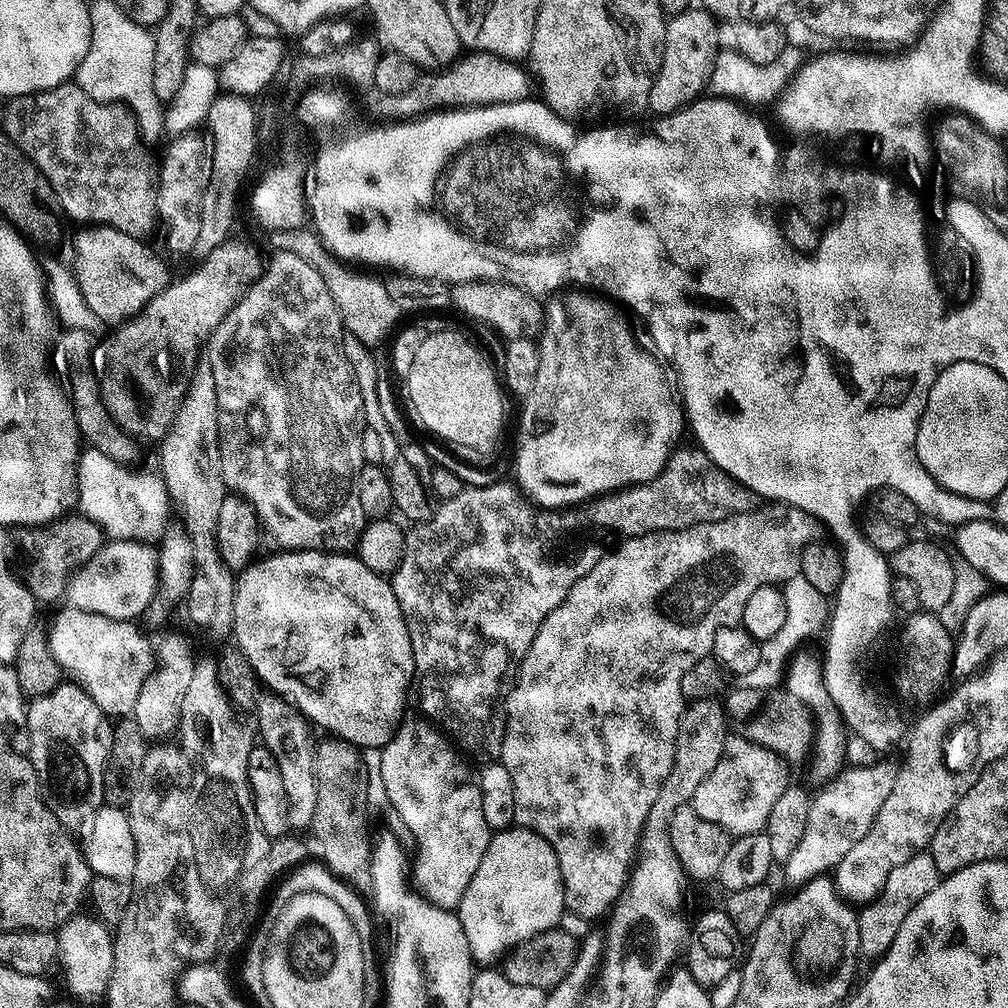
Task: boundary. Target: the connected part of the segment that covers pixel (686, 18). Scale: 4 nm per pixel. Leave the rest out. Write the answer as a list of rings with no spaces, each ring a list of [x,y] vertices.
[[[699,6],[679,12],[677,16],[667,21],[662,66],[650,90],[649,113],[656,116],[669,116],[679,108],[689,107],[693,100],[701,99],[702,93],[707,89],[711,70],[714,69],[716,55],[721,50],[717,23],[717,17]]]

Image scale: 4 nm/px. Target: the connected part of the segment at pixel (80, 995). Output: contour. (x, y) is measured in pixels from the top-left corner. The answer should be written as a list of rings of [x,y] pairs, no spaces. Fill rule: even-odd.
[[[77,914],[71,916],[65,924],[55,933],[58,942],[59,967],[64,967],[64,980],[77,1001],[86,1000],[103,1001],[108,993],[108,983],[111,971],[114,970],[114,939],[113,933],[107,924],[95,915],[84,916]]]

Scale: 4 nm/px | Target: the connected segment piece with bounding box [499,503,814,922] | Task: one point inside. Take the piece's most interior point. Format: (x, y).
(590, 725)

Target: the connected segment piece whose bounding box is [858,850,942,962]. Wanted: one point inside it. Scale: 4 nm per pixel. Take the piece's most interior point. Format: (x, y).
(879, 921)

